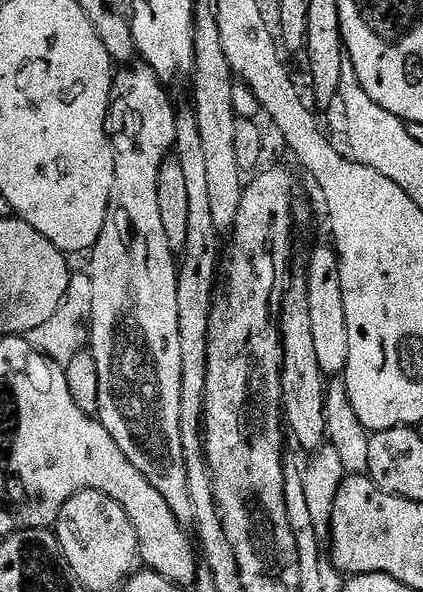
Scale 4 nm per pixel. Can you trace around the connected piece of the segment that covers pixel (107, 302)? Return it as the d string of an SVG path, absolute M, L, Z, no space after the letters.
M133 64L114 73L105 131L113 143L115 180L103 232L94 244L87 273L95 300L91 300L91 353L98 369L99 402L96 417L111 432L111 440L123 448L123 456L171 504L171 512L183 524L193 521L191 492L187 492L187 468L183 440L179 440L179 392L183 380L183 351L179 349L178 259L167 244L159 217L159 168L177 145L177 110L169 99L166 83L144 64Z

